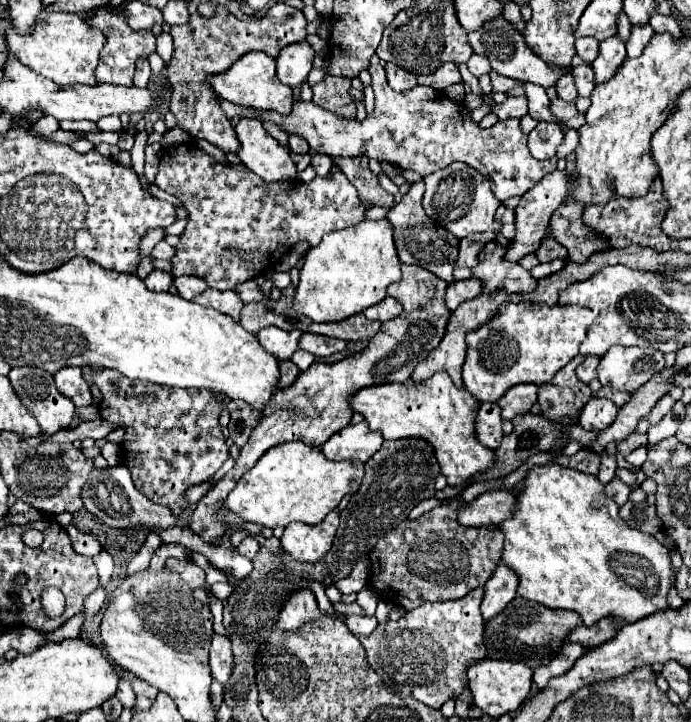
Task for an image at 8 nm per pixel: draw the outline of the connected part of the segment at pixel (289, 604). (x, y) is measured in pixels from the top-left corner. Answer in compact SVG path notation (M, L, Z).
M300 587L298 591L294 591L284 599L276 627L282 631L296 631L306 621L318 619L318 617L322 617L322 613L316 607L312 591L308 587Z

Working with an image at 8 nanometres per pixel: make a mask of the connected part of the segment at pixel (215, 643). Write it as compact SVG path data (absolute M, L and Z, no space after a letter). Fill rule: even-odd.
M214 633L212 637L212 647L210 647L210 669L212 677L220 683L226 685L230 679L234 667L234 655L232 655L232 643L228 637Z

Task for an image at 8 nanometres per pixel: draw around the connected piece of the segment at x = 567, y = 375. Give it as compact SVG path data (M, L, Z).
M578 355L552 381L538 387L538 403L542 407L542 415L550 421L560 421L566 415L578 415L586 401L592 397L590 387L574 373L582 361L584 355Z

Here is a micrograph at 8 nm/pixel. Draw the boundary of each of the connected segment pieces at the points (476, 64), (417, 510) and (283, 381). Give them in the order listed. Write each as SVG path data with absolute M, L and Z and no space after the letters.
M472 53L472 57L468 59L468 69L470 69L470 73L474 75L474 77L480 77L480 75L484 75L484 73L490 73L490 63L488 63L488 59L484 59L484 57L480 57L480 55L476 55L476 53Z
M435 497L421 501L420 503L418 503L418 505L416 505L416 507L414 507L414 509L412 509L412 511L410 511L410 513L408 514L408 519L409 520L417 519L424 513L432 510L434 507L444 504L444 503L448 503L448 501L450 501L450 499L440 501L436 499Z
M282 361L280 363L280 387L292 385L298 375L300 375L300 369L292 361Z

